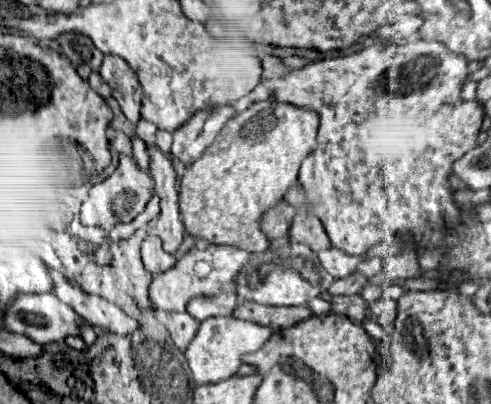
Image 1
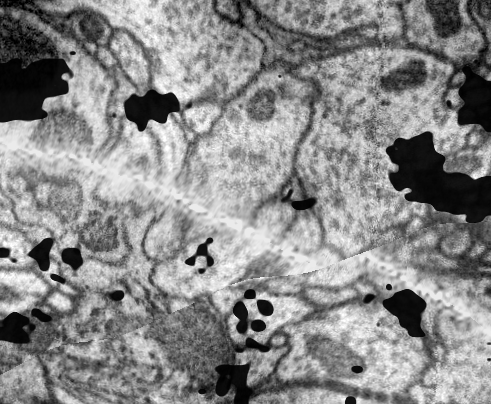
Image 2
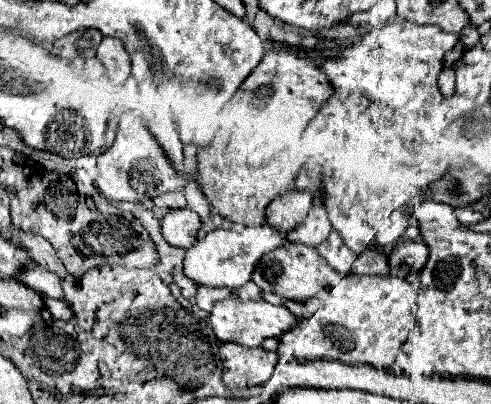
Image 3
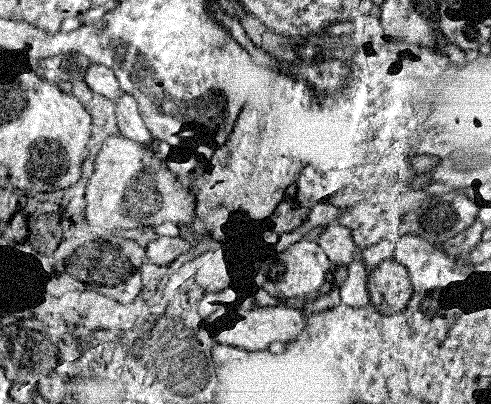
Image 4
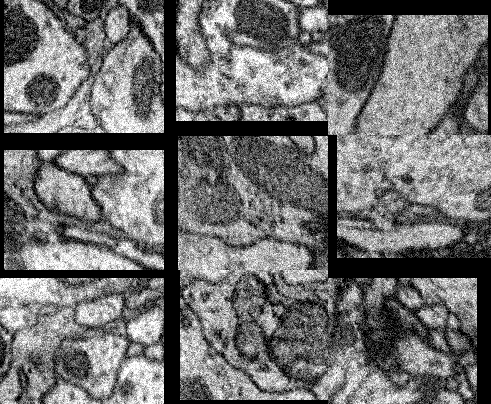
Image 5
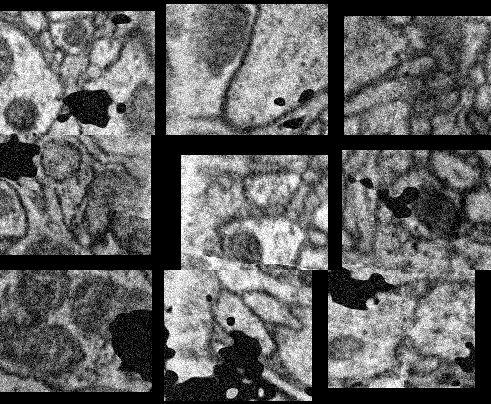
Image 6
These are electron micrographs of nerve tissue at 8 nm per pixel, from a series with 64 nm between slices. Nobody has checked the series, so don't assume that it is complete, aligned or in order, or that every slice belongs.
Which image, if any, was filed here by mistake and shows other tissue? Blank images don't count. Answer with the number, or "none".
none

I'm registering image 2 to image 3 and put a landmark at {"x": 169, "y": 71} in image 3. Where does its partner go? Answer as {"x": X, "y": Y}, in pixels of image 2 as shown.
{"x": 181, "y": 74}

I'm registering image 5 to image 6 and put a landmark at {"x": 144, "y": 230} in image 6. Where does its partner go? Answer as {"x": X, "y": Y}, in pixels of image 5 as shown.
{"x": 313, "y": 357}

